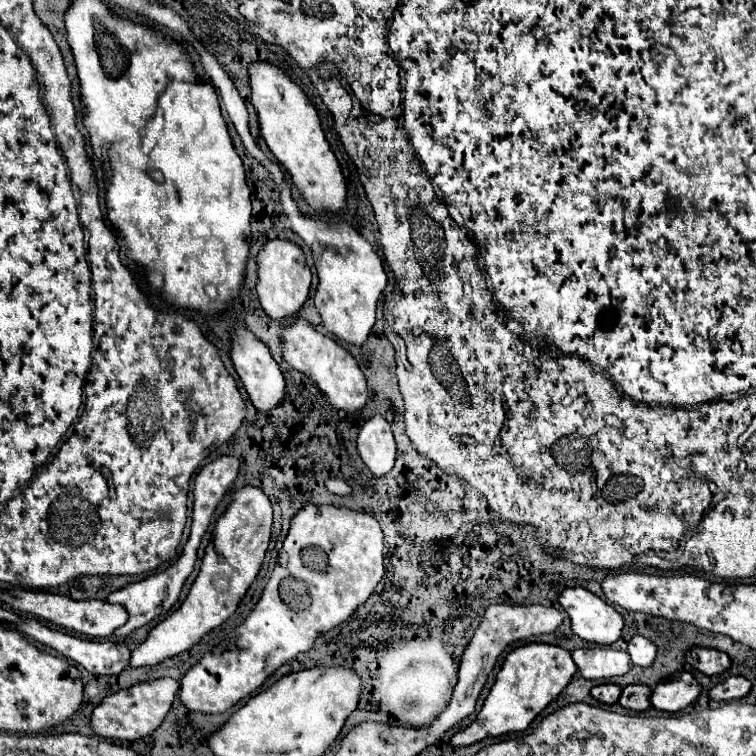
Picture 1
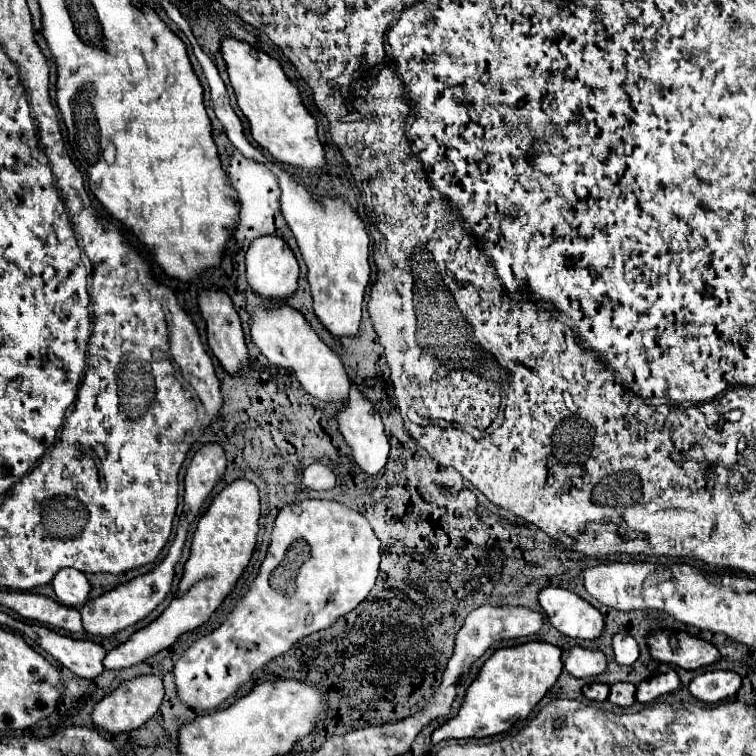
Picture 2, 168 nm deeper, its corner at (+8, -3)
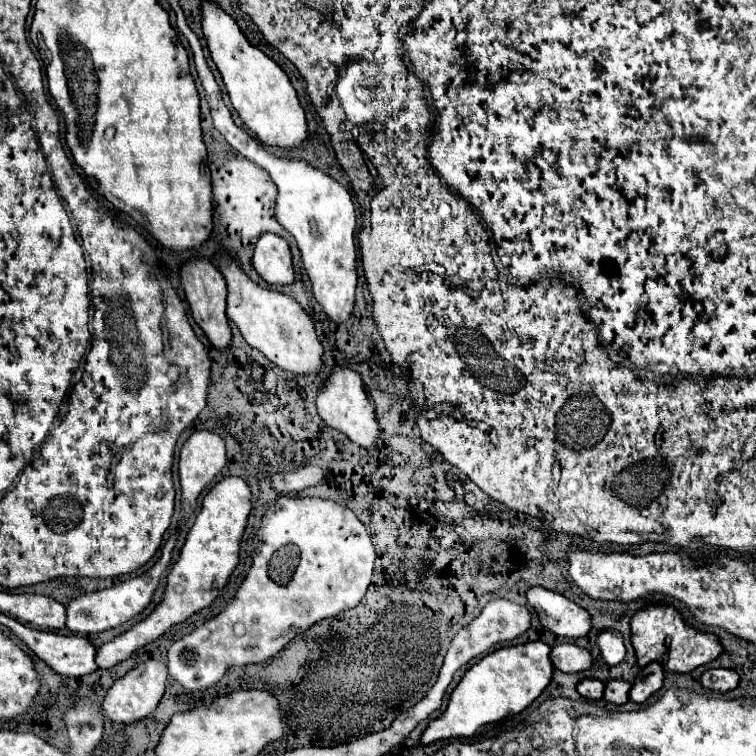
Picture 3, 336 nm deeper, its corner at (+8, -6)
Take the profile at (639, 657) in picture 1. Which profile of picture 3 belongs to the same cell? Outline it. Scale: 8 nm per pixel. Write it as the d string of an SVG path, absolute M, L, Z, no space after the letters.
M604 630L596 636L596 646L600 648L600 656L604 658L604 662L608 662L610 666L616 666L624 660L626 648L622 642L622 634L616 630Z

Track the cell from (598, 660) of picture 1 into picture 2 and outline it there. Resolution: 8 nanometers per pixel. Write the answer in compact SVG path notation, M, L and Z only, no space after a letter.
M570 647L562 653L562 663L564 669L576 677L576 679L588 679L596 677L606 671L608 661L602 651L592 651L584 647Z

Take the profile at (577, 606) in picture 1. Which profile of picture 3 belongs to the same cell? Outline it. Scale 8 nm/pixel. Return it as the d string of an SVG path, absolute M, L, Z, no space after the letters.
M536 586L526 592L526 598L536 610L540 624L556 636L580 638L588 634L590 614L562 594Z

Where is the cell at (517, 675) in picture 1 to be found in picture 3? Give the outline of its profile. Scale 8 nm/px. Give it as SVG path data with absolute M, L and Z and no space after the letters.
M528 642L518 646L506 646L490 652L480 662L476 662L458 682L458 686L450 694L450 702L440 718L432 720L422 732L420 742L432 744L436 740L448 738L472 738L480 734L484 724L492 724L502 720L504 716L520 714L526 706L530 706L540 692L548 686L552 678L550 664L550 646L544 642Z

